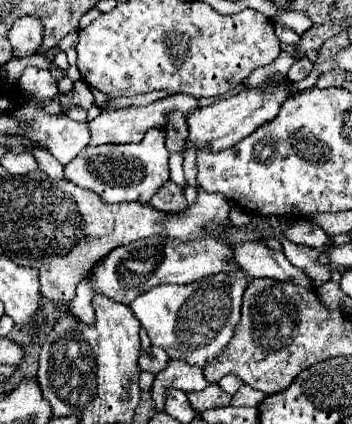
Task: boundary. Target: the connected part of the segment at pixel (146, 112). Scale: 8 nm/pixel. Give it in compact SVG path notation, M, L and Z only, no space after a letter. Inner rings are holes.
M172 95L168 99L162 99L162 101L156 101L148 107L126 107L126 109L116 109L116 111L104 111L100 113L96 119L88 121L88 131L92 135L90 139L90 147L98 147L98 145L106 145L106 143L112 143L112 145L120 145L120 143L138 143L144 133L152 127L166 127L166 117L170 111L182 111L184 115L188 115L192 109L198 107L198 99L196 97L190 97L190 95Z

